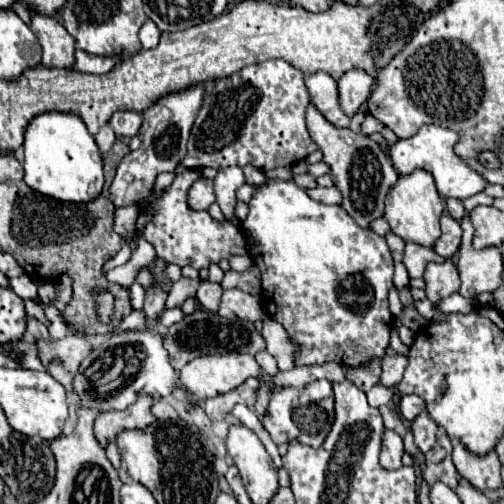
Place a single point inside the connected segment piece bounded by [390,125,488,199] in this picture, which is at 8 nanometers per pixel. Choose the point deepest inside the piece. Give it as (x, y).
(430, 149)

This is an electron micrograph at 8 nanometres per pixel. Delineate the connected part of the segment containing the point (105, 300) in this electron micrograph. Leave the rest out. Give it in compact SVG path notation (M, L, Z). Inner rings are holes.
M102 293L98 295L98 315L104 323L110 321L110 315L112 315L112 295L110 293Z

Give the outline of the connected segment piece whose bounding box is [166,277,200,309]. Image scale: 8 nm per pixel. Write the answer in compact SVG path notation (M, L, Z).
M180 277L174 285L172 285L172 295L168 295L166 299L166 309L174 309L174 307L182 307L182 303L190 297L196 297L196 289L198 289L200 281L192 281L186 277Z

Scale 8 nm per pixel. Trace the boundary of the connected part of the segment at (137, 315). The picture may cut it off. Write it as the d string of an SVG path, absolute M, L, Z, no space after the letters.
M132 311L128 317L124 317L118 325L118 331L138 331L144 325L142 311Z

